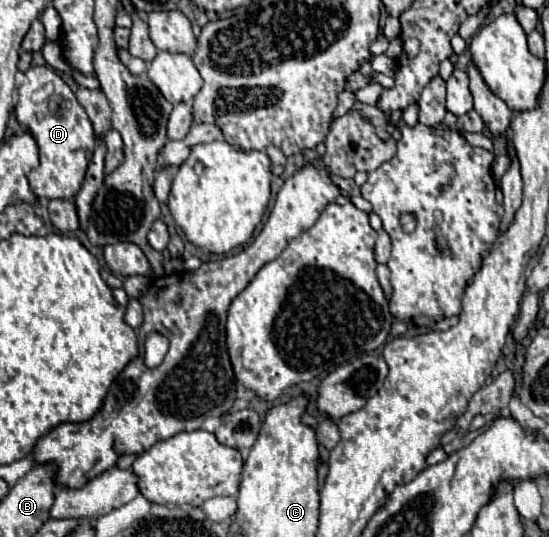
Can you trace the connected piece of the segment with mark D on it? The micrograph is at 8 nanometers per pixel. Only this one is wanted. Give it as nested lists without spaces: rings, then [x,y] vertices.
[[[32,66],[26,72],[26,84],[22,84],[18,90],[16,116],[20,126],[32,132],[40,150],[40,166],[28,174],[32,192],[38,198],[48,200],[74,198],[82,186],[94,150],[94,132],[88,114],[54,68]]]

